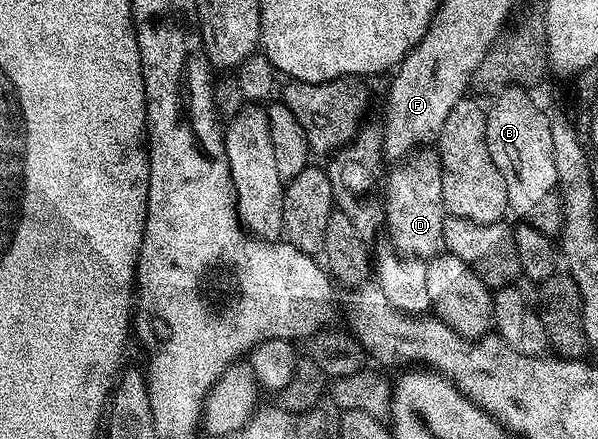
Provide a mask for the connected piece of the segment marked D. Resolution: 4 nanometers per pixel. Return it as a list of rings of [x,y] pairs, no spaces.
[[[421,146],[409,153],[400,161],[397,169],[388,173],[383,184],[385,222],[384,227],[389,228],[389,236],[392,247],[402,256],[415,256],[418,258],[432,258],[442,251],[445,239],[443,238],[443,226],[445,225],[446,211],[443,194],[443,178],[441,177],[441,159],[436,147]]]

